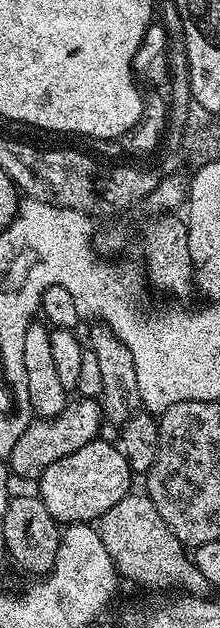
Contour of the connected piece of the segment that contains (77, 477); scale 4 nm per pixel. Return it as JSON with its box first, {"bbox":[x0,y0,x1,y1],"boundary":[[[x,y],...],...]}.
{"bbox":[37,438,133,525],"boundary":[[[104,438],[90,440],[81,450],[73,450],[73,454],[65,454],[65,458],[57,458],[48,466],[37,481],[37,495],[45,502],[45,510],[53,514],[60,525],[91,524],[98,521],[105,510],[117,506],[121,498],[131,491],[133,473],[129,462],[125,462],[125,454],[114,443]]]}

